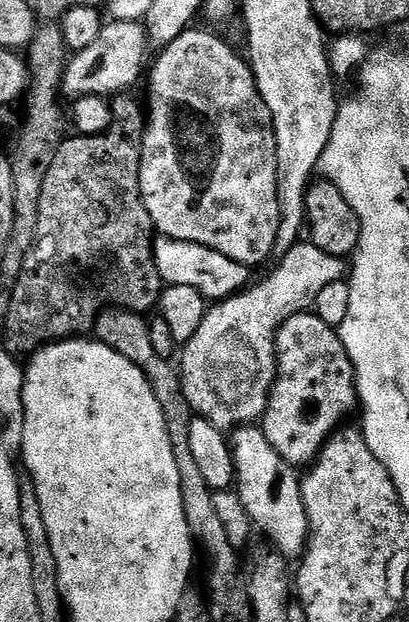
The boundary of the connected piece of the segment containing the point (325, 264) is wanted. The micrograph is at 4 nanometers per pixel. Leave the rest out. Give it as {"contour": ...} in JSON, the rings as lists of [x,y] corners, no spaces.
{"contour":[[[313,244],[294,246],[292,252],[288,252],[288,256],[281,258],[277,264],[279,266],[263,282],[255,281],[247,285],[245,290],[239,290],[237,294],[231,295],[230,298],[215,301],[207,309],[204,324],[200,324],[196,336],[192,336],[192,340],[185,342],[180,350],[182,391],[191,411],[197,417],[207,418],[223,432],[257,423],[261,419],[270,399],[274,378],[278,375],[278,353],[274,351],[274,335],[292,316],[307,313],[313,307],[321,289],[333,282],[343,281],[348,274],[348,266],[343,259],[328,256]]]}

